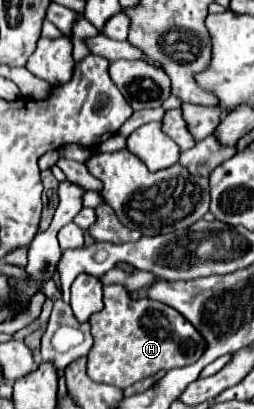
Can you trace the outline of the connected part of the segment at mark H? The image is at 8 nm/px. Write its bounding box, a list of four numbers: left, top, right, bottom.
[87,284,203,390]

